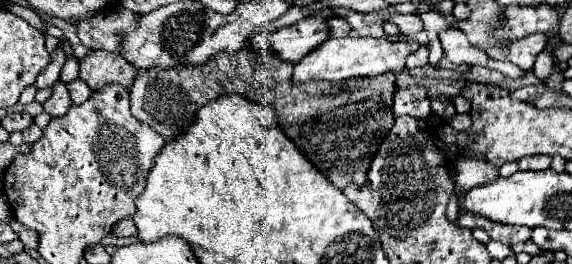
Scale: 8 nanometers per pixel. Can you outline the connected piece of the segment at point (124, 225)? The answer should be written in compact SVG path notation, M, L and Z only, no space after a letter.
M127 217L127 219L121 219L121 221L113 227L113 233L115 233L117 237L133 237L133 235L137 235L137 227L135 227L133 219Z

